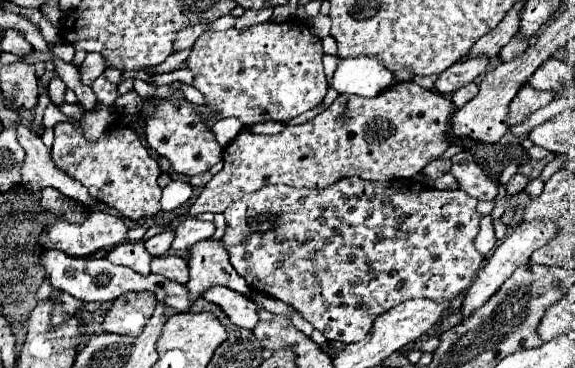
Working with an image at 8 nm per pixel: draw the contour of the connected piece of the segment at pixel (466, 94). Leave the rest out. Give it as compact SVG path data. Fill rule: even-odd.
M469 82L467 86L463 86L463 88L459 88L455 94L451 94L451 102L455 104L455 108L461 108L461 106L465 106L477 92L479 92L477 84L475 84L475 82Z

